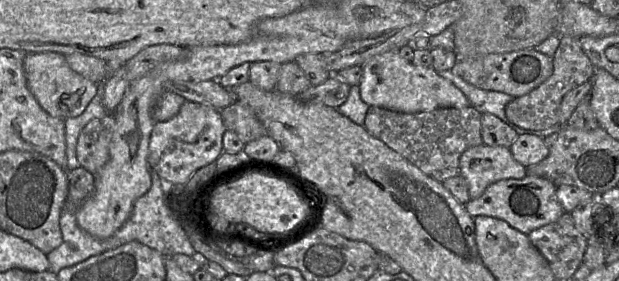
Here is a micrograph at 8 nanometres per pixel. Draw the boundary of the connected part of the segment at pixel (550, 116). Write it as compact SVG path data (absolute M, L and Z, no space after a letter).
M561 36L553 57L551 76L529 93L514 98L505 108L507 118L517 126L529 130L544 130L559 123L559 109L563 97L573 88L591 81L596 68L580 46L580 37Z

